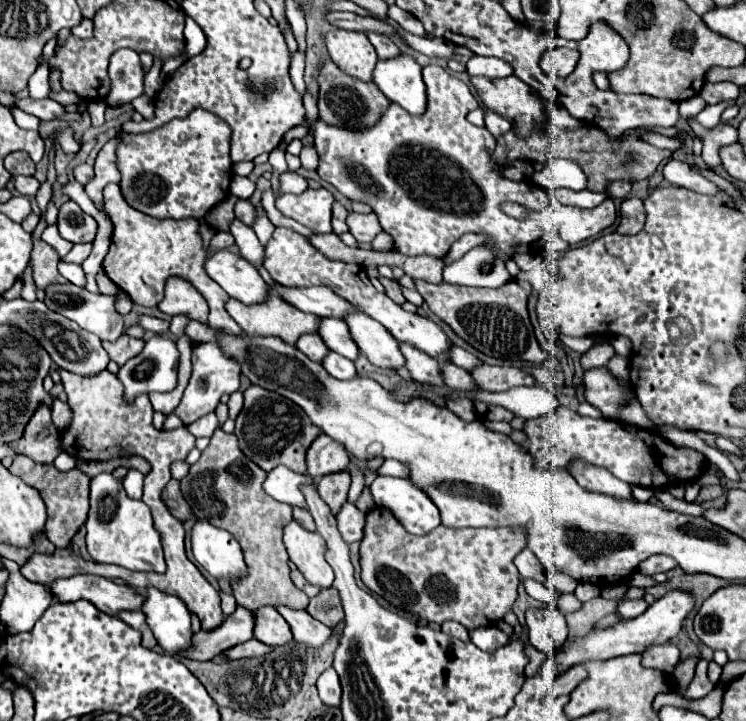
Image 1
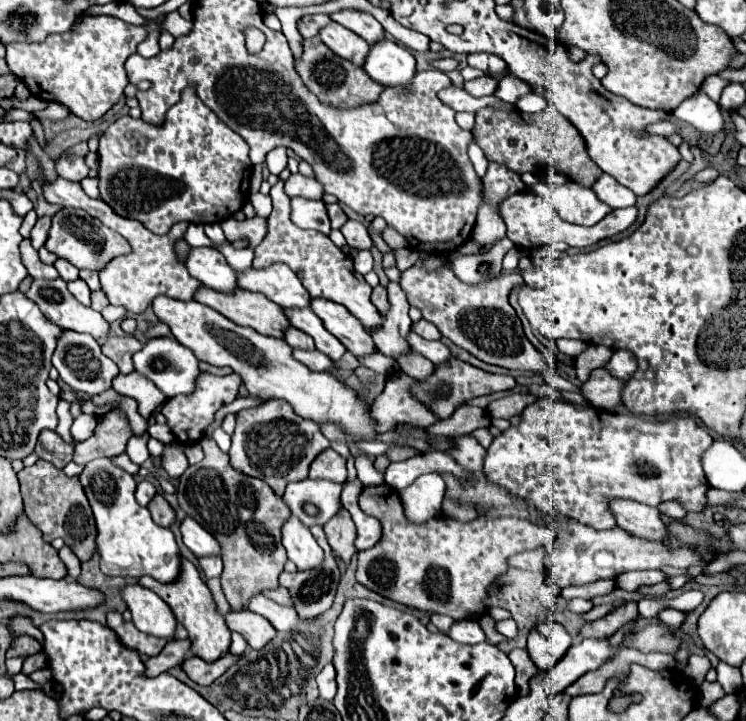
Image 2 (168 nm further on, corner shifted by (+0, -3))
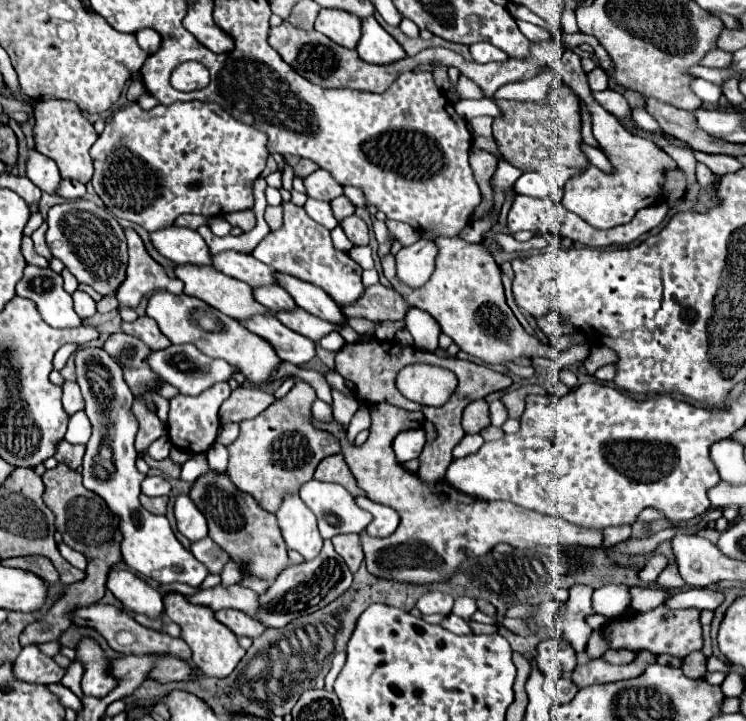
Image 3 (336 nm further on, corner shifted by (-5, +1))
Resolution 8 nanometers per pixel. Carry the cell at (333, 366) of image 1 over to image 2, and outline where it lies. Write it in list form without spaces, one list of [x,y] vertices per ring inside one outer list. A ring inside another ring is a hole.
[[[294,349],[294,357],[298,361],[302,361],[306,367],[310,367],[312,371],[334,371],[336,365],[330,357],[322,355],[320,351],[300,351],[300,349]]]

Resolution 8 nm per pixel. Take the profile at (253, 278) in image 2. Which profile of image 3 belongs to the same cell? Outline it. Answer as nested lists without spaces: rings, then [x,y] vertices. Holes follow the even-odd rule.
[[[221,251],[213,255],[213,267],[221,271],[223,275],[229,275],[233,279],[245,281],[251,287],[261,287],[261,285],[275,285],[275,275],[273,269],[267,267],[265,263],[259,263],[253,255],[249,253],[239,253],[239,251]]]

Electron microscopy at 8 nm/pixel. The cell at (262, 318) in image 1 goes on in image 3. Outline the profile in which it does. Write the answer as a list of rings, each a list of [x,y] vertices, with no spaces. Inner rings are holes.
[[[177,265],[175,267],[175,277],[179,281],[183,281],[183,293],[197,297],[201,301],[205,301],[207,305],[211,305],[213,309],[233,317],[233,319],[249,319],[257,313],[271,313],[267,307],[255,303],[251,287],[239,279],[221,275],[219,271],[215,271],[213,267],[195,267],[195,265]]]

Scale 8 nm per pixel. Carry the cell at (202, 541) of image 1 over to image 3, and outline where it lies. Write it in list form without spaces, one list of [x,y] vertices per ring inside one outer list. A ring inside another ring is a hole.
[[[189,495],[175,497],[175,519],[177,519],[177,529],[189,541],[199,541],[207,537],[207,521],[203,513],[195,507],[195,503],[189,499]]]

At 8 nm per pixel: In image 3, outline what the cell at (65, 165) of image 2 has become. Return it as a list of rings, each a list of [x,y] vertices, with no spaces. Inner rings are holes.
[[[63,99],[39,101],[33,107],[33,119],[35,119],[35,125],[33,125],[35,151],[53,159],[63,179],[77,179],[81,183],[89,183],[93,175],[93,161],[89,155],[89,149],[99,135],[93,129],[93,125],[83,117],[81,109],[75,103],[63,101]]]

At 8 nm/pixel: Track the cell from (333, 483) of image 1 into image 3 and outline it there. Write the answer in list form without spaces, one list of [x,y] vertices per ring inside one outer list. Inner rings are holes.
[[[337,535],[331,541],[335,545],[335,551],[345,559],[347,567],[355,573],[363,563],[363,549],[361,549],[359,535]]]

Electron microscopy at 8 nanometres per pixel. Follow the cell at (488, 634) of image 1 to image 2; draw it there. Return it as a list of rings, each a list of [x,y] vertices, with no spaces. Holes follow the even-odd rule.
[[[456,621],[450,629],[450,637],[456,639],[458,643],[468,643],[468,645],[486,641],[486,635],[476,621]]]

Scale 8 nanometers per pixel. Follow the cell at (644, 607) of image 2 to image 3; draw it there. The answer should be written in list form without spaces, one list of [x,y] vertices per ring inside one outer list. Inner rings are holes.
[[[687,589],[681,593],[673,593],[669,601],[665,601],[667,607],[673,609],[687,609],[687,607],[695,607],[695,609],[711,609],[715,611],[721,603],[725,601],[725,595],[721,591],[715,589]]]

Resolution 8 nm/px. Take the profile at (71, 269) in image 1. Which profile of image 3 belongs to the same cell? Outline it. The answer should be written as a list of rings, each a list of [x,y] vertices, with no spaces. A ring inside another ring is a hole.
[[[75,291],[73,293],[73,307],[75,307],[75,313],[81,319],[87,319],[87,317],[95,315],[95,301],[83,291]]]

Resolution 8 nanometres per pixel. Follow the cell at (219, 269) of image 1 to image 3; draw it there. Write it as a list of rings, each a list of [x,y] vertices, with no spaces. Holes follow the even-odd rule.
[[[167,225],[149,233],[149,237],[153,247],[177,265],[211,265],[211,255],[203,237],[189,227]]]

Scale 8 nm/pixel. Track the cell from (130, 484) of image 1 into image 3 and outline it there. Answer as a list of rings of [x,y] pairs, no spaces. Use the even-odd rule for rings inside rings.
[[[145,477],[143,483],[141,483],[141,491],[147,495],[147,497],[161,497],[161,495],[169,495],[171,491],[171,485],[165,477]]]

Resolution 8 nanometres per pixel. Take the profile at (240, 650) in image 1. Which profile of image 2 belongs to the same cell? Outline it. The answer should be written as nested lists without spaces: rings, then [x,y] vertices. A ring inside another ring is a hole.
[[[226,653],[226,655],[222,655],[222,659],[216,659],[214,663],[206,663],[204,659],[198,659],[196,655],[190,655],[190,659],[186,659],[182,663],[182,667],[190,675],[190,679],[196,681],[198,685],[210,685],[214,679],[218,679],[238,659],[240,659],[238,655]]]

